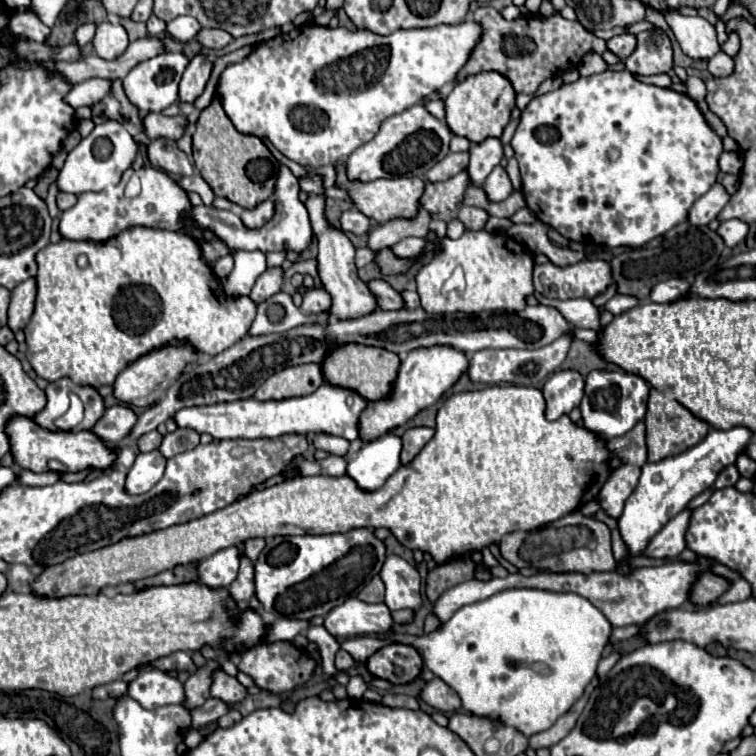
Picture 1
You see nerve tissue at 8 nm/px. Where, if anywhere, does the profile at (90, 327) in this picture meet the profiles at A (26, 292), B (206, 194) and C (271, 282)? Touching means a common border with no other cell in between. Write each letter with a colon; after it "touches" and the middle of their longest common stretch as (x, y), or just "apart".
A: touches (34, 303)
B: apart
C: touches (252, 300)

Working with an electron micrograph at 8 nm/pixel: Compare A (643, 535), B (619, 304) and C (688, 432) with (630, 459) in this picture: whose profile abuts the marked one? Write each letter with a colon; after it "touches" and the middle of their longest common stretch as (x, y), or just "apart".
A: touches (633, 490)
B: apart
C: touches (645, 440)

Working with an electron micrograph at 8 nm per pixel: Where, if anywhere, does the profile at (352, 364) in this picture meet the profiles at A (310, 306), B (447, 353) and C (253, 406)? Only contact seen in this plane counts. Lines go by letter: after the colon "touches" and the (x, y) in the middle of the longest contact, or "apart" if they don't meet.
A: apart
B: touches (392, 385)
C: touches (348, 388)

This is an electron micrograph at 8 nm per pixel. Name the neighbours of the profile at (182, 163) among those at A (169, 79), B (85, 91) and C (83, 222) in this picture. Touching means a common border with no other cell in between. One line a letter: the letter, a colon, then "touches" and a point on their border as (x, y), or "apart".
A: apart
B: apart
C: touches (162, 170)

